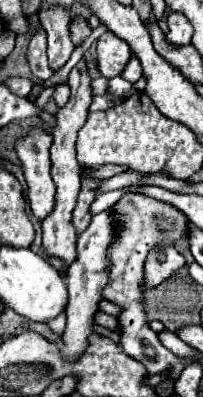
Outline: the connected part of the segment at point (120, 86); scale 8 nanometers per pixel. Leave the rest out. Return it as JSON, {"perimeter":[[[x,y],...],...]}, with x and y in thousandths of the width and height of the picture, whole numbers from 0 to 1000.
{"perimeter":[[[596,191],[527,207],[527,232],[557,242],[616,242],[635,227],[645,227],[645,212],[626,202],[606,202]]]}

